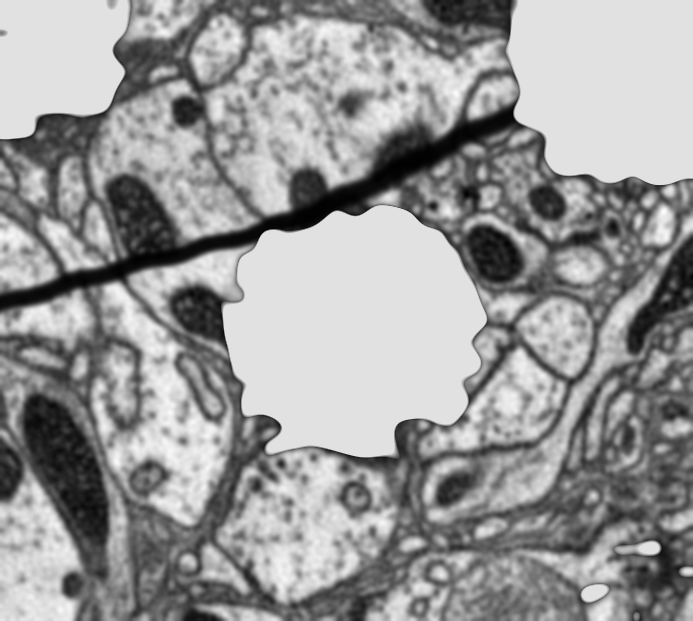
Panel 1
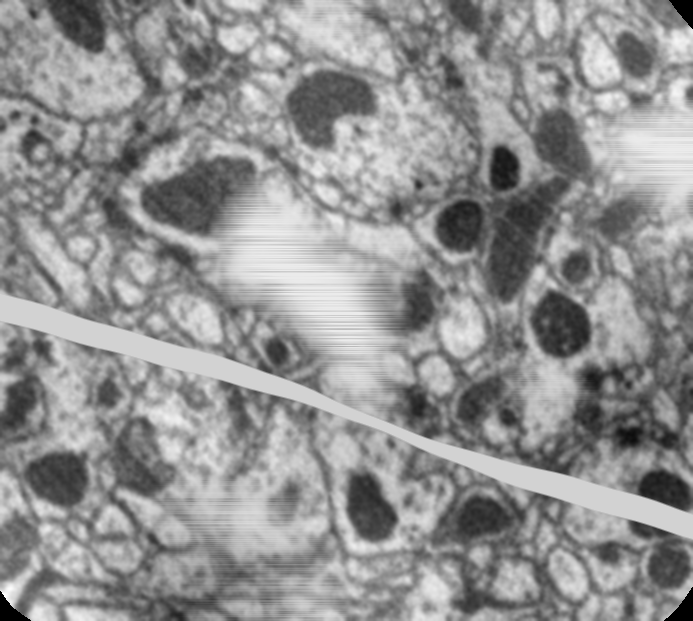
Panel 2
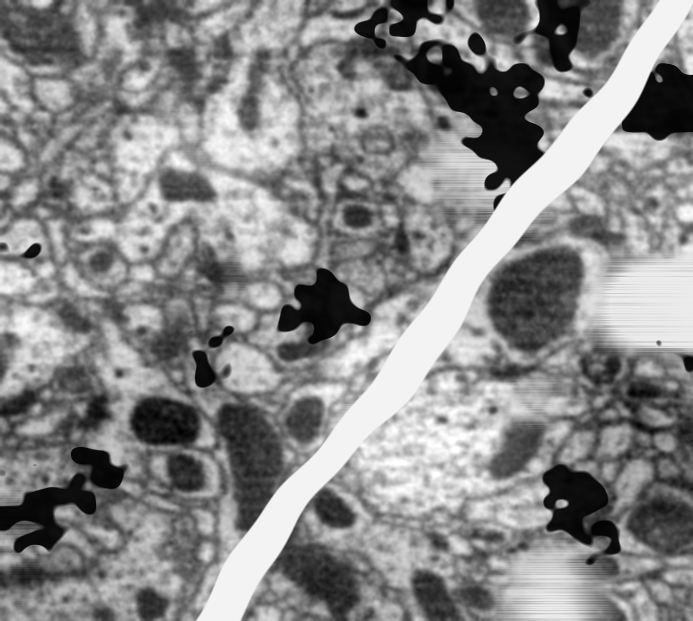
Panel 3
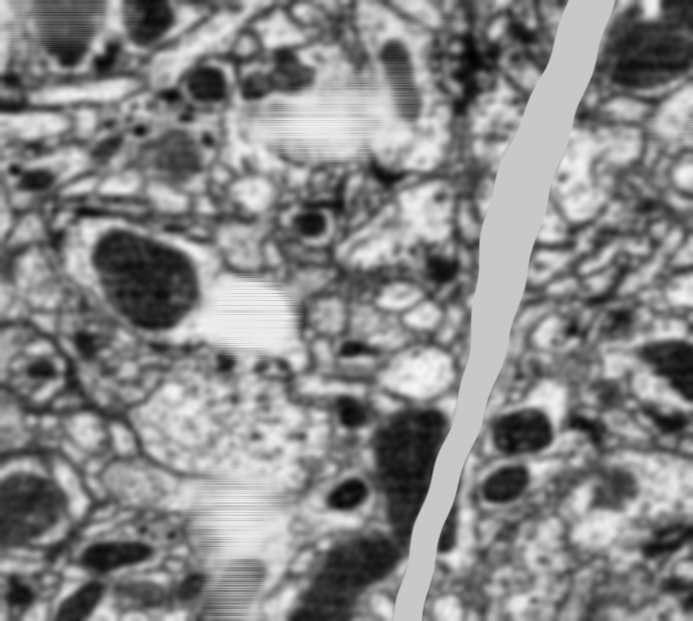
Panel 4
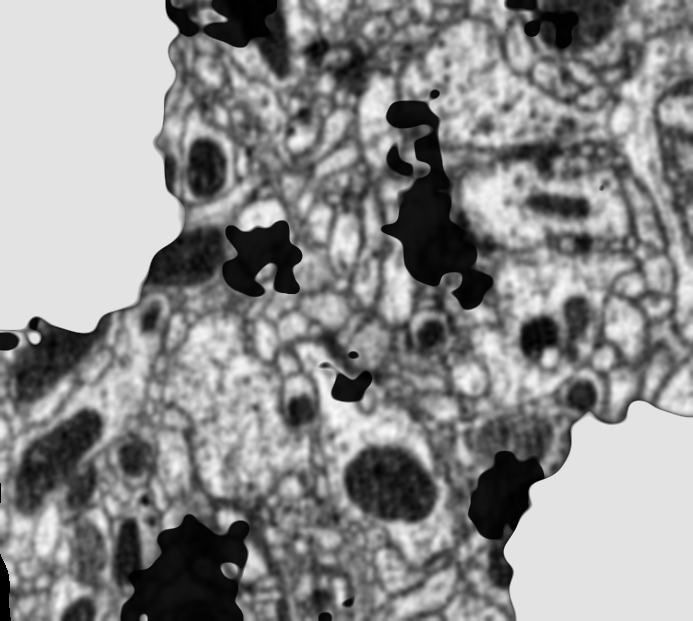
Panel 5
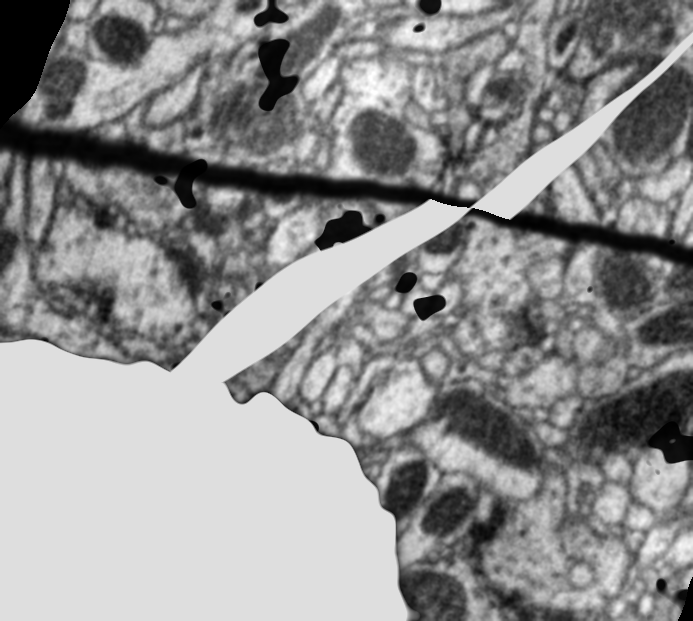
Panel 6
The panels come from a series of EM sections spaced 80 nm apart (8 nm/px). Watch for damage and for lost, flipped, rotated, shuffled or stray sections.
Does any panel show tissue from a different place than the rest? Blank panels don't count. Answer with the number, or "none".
1

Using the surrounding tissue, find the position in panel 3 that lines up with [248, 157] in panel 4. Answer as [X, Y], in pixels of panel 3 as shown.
[419, 149]

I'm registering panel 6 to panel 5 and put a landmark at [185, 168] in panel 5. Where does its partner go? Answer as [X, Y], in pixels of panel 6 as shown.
[420, 507]

